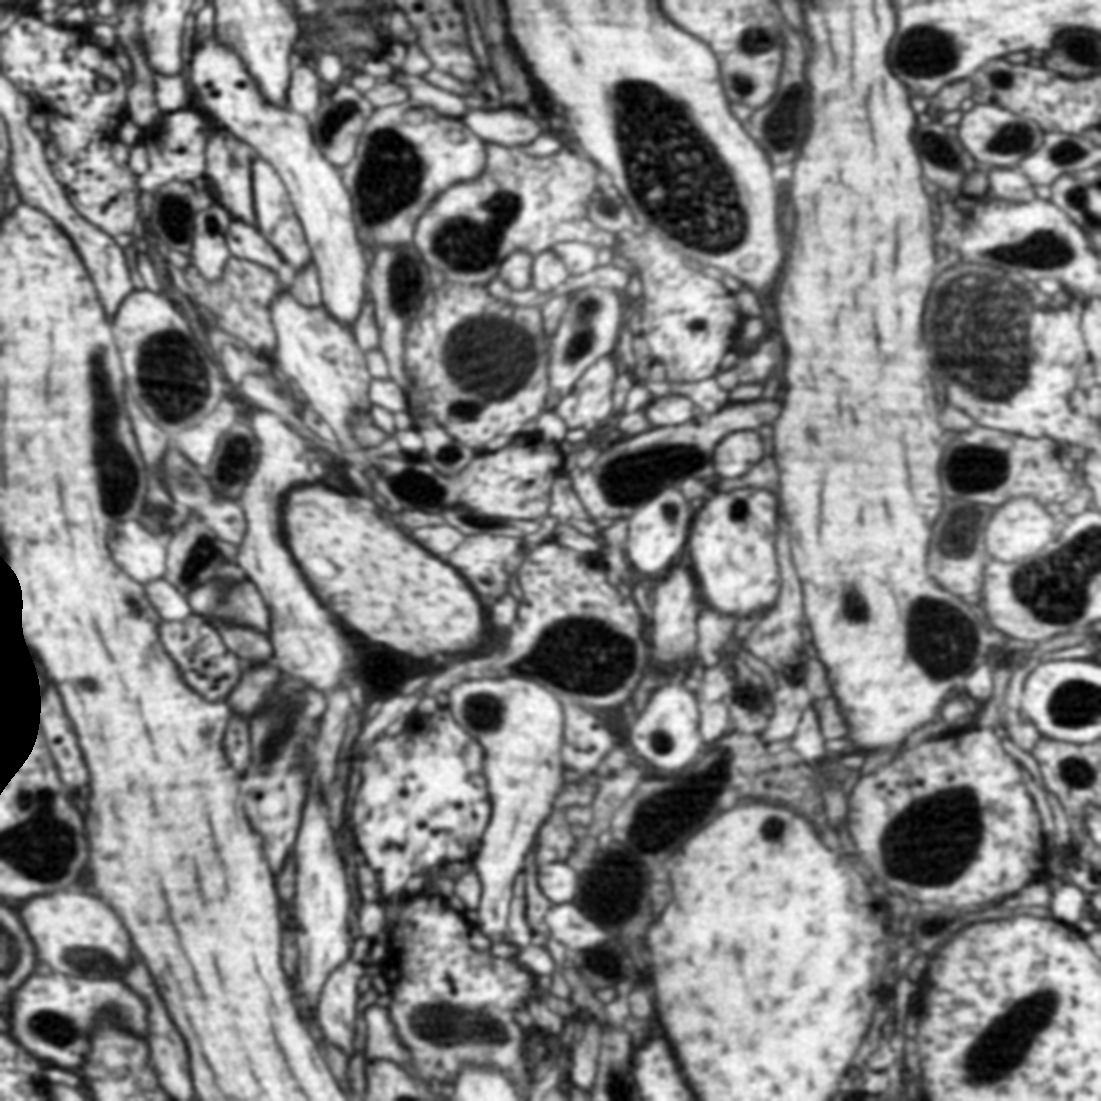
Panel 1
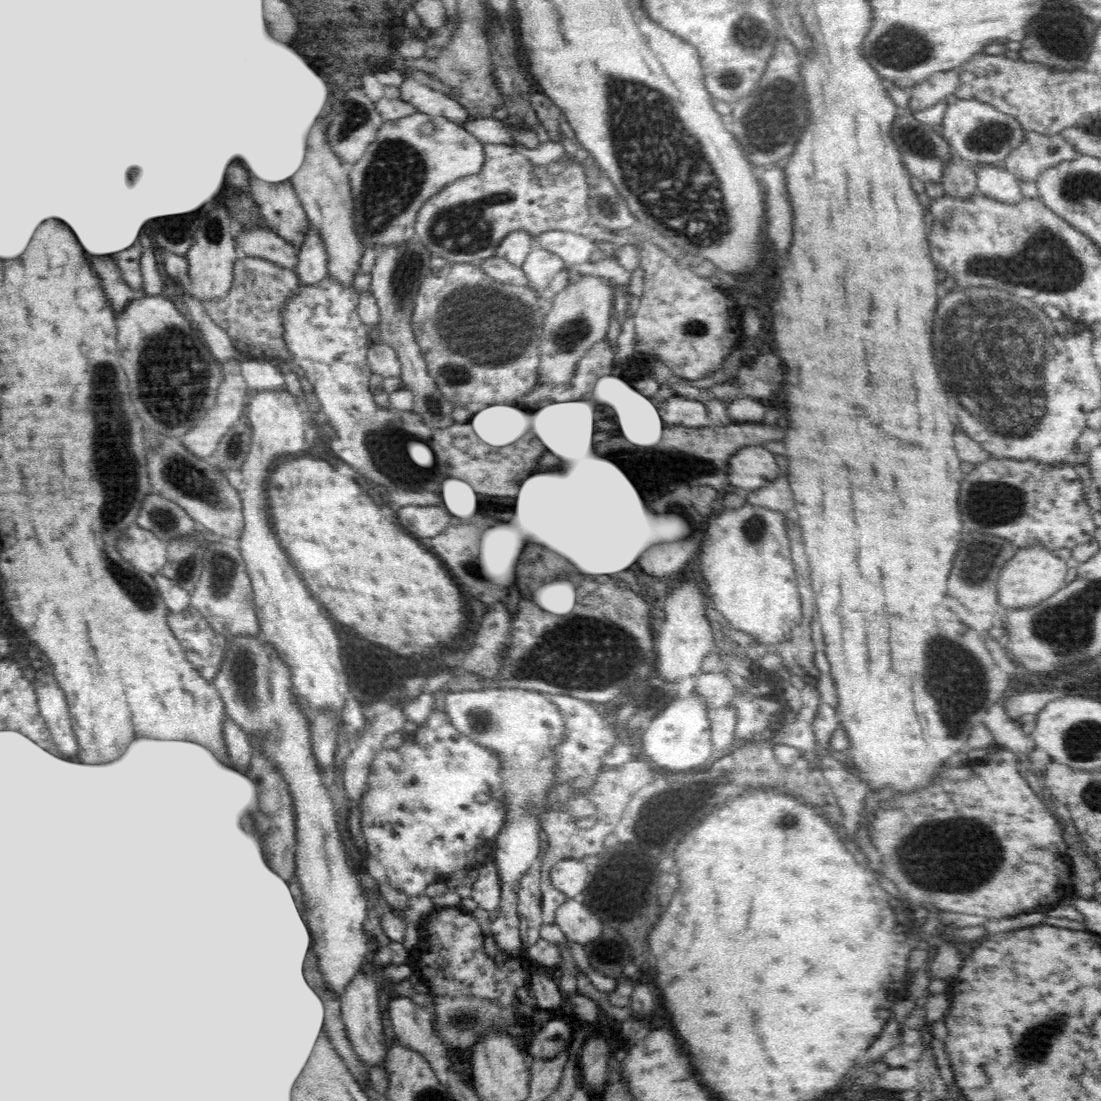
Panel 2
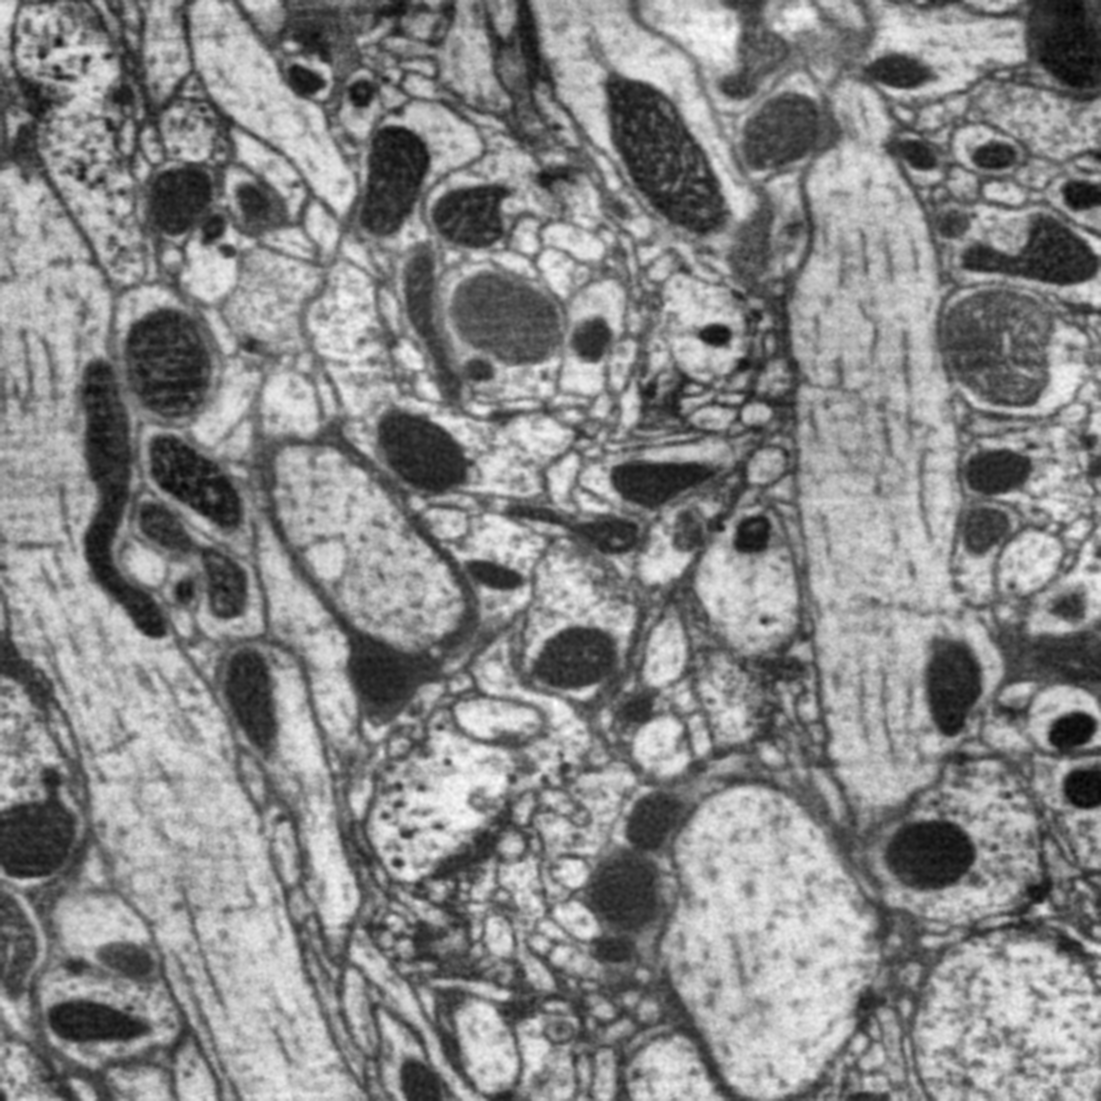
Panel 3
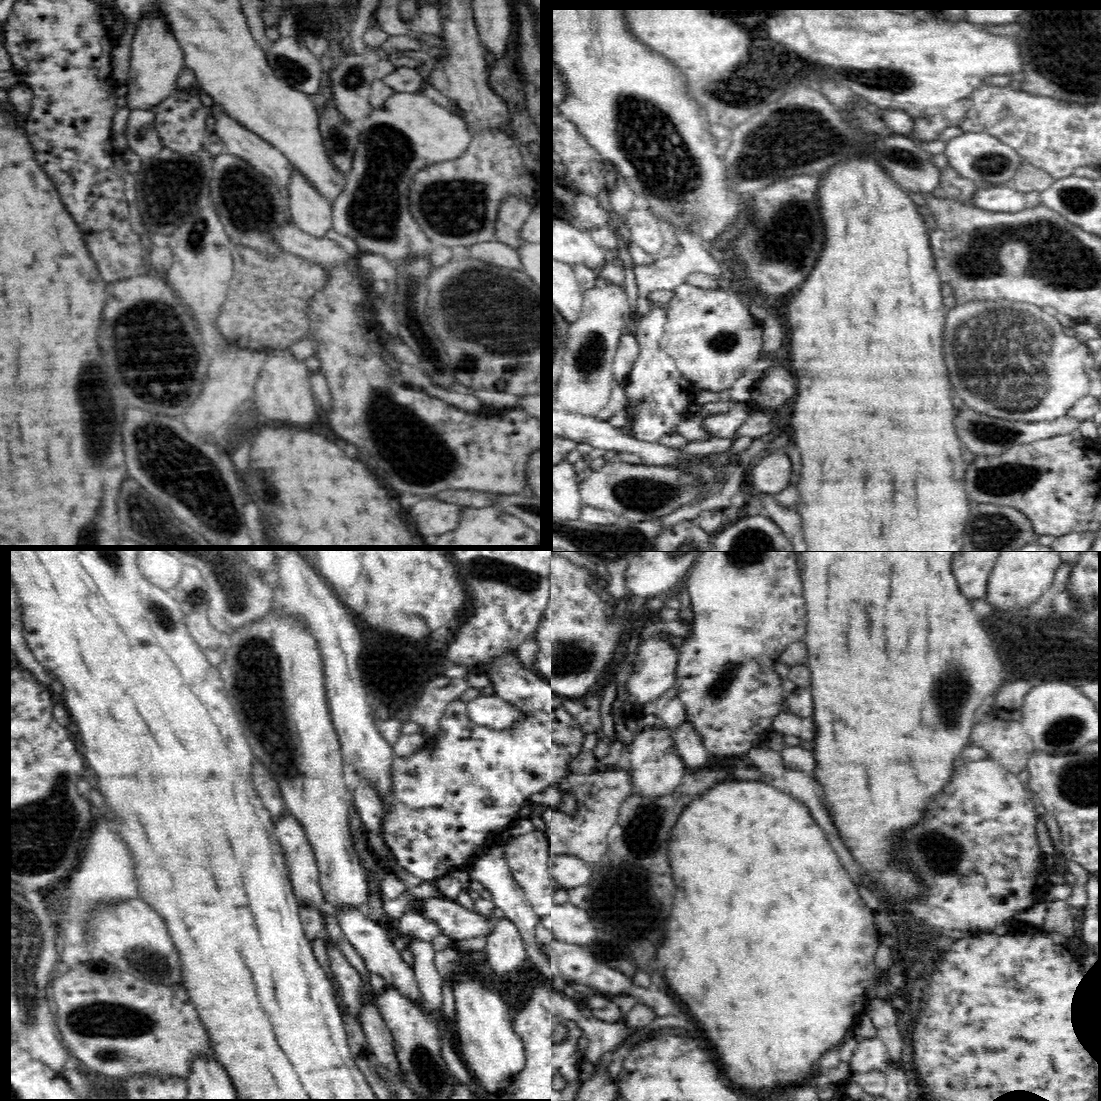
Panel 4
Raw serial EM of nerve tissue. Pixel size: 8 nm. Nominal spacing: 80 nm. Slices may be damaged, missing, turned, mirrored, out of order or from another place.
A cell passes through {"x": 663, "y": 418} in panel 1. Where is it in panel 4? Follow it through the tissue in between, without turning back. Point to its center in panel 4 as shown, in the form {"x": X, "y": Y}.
{"x": 725, "y": 425}

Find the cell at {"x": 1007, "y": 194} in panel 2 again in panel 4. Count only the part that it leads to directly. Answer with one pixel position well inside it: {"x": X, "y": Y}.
{"x": 1001, "y": 199}

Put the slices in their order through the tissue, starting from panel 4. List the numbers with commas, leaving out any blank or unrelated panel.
4, 3, 2, 1

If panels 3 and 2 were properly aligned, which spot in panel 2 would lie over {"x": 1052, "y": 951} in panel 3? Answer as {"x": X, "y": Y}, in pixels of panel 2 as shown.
{"x": 1091, "y": 947}

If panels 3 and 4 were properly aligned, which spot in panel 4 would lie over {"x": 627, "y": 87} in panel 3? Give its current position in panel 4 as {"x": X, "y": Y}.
{"x": 629, "y": 96}

